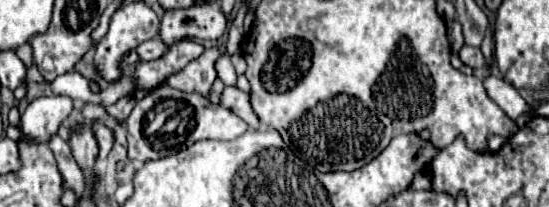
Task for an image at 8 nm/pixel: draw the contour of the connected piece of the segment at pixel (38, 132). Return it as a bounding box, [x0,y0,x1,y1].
[21,96,73,142]

